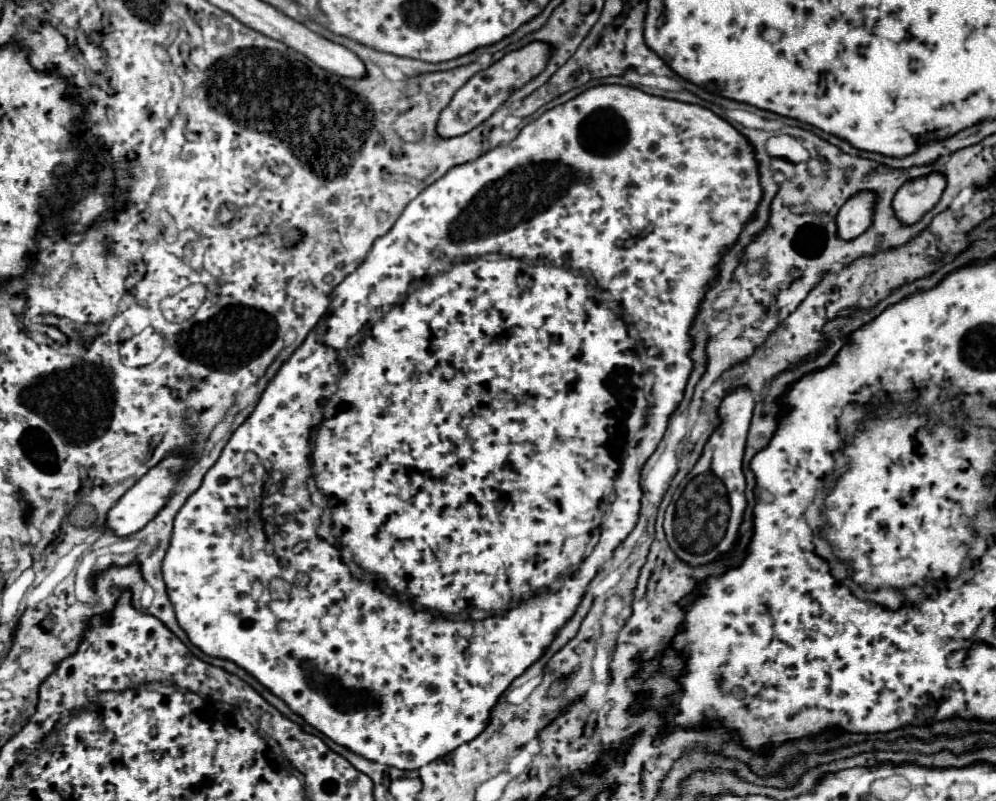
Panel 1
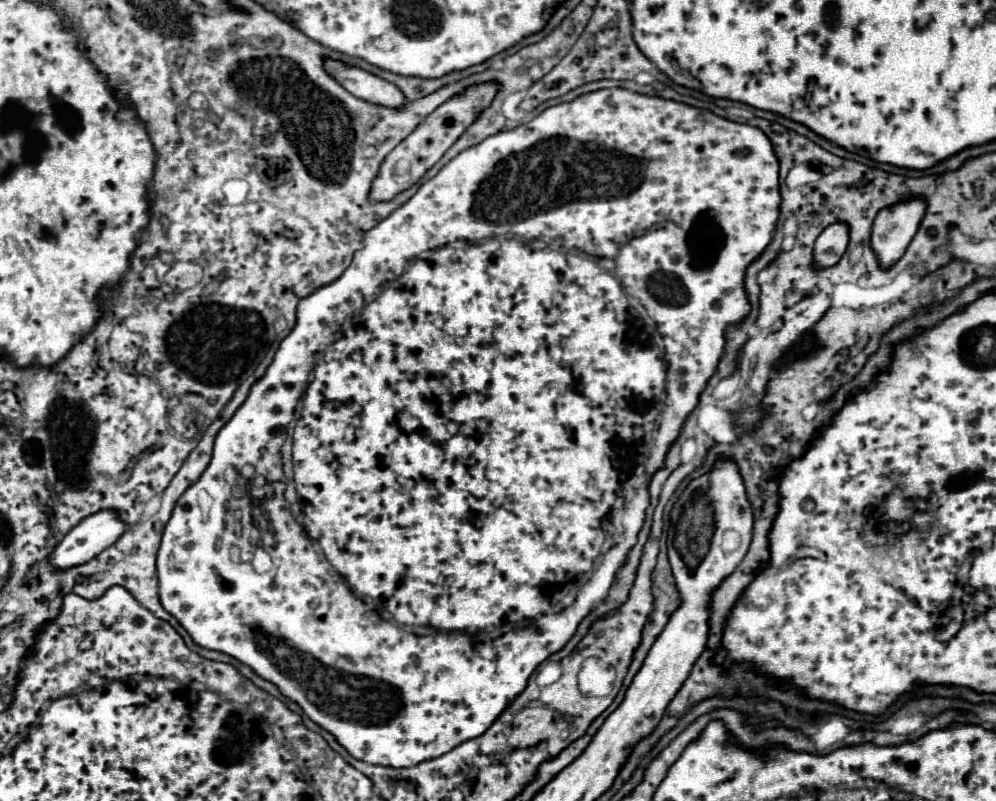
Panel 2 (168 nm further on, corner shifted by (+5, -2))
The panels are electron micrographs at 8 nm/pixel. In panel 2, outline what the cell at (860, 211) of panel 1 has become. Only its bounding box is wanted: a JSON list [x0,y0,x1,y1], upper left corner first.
[814,223,850,267]

